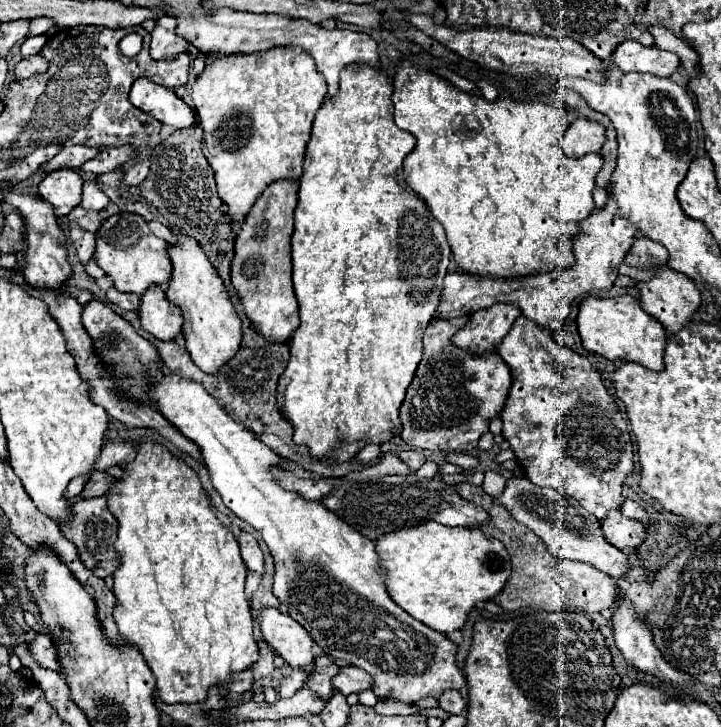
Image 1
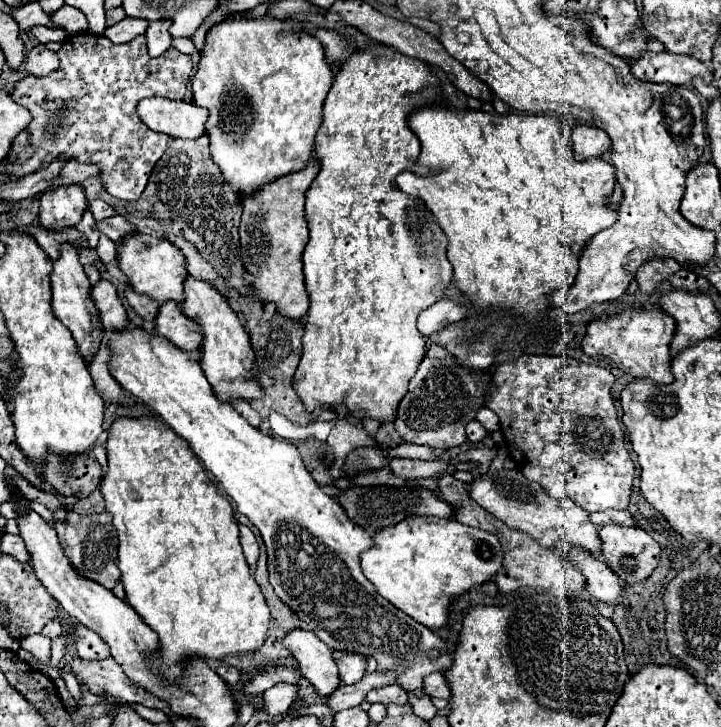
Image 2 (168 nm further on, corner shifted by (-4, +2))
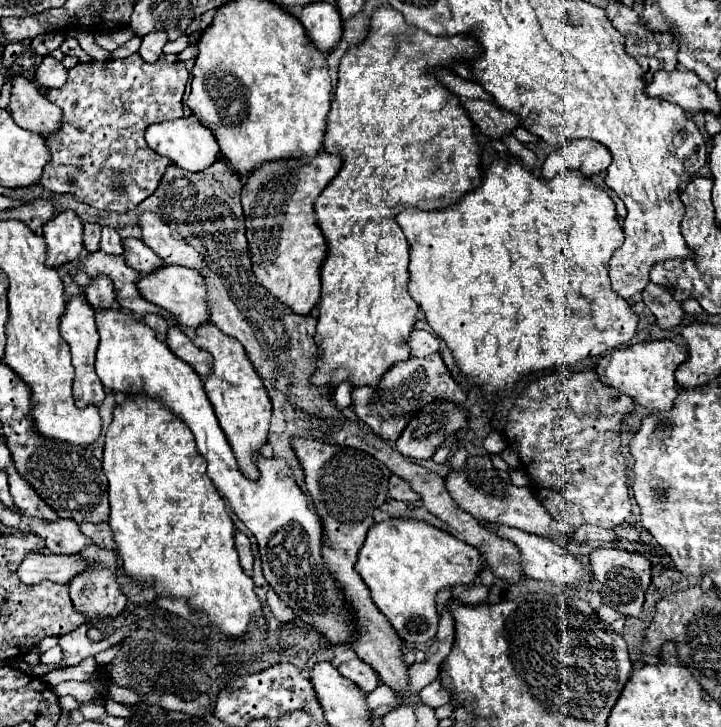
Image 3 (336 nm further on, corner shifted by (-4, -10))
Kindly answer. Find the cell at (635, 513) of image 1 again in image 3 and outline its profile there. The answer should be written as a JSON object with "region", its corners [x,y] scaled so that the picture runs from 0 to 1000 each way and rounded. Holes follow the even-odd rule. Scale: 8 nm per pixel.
{"region":[[[806,724],[795,729],[795,740],[798,746],[809,748],[809,746],[828,746],[828,748],[842,748],[847,743],[853,743],[853,732],[850,729],[836,729],[828,724]]]}

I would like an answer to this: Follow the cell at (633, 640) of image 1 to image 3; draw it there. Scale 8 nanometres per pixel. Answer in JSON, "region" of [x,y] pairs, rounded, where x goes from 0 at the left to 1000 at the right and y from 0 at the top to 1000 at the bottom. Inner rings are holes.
{"region":[[[692,724],[684,732],[692,740],[706,743],[717,751],[717,757],[723,762],[723,776],[725,776],[728,792],[742,795],[742,798],[761,798],[761,801],[770,801],[770,803],[789,803],[789,806],[798,803],[798,801],[803,801],[803,803],[817,803],[820,801],[820,790],[806,781],[806,770],[789,765],[773,746],[767,746],[761,740],[753,740],[753,737],[745,737],[745,735],[725,732],[720,726],[706,726],[706,724]]]}

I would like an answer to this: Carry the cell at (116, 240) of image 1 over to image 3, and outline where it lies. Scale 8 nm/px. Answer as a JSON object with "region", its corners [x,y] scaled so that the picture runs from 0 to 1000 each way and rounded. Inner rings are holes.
{"region":[[[229,366],[212,374],[209,380],[198,380],[190,388],[190,396],[201,413],[240,429],[248,437],[248,446],[257,451],[276,451],[279,446],[287,446],[293,437],[293,426],[284,413],[287,404],[284,382],[270,371],[251,369],[251,366]]]}

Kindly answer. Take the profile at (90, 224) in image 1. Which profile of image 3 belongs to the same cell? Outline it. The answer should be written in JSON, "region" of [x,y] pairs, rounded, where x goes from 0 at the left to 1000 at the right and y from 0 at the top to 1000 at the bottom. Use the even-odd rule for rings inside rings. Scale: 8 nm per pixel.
{"region":[[[176,327],[176,330],[171,330],[171,341],[173,341],[171,352],[173,352],[176,363],[179,363],[182,369],[187,369],[190,374],[196,374],[198,380],[204,380],[204,377],[221,371],[223,366],[229,366],[229,360],[226,360],[218,349],[212,349],[212,347],[209,347],[196,330],[190,330],[190,327]]]}

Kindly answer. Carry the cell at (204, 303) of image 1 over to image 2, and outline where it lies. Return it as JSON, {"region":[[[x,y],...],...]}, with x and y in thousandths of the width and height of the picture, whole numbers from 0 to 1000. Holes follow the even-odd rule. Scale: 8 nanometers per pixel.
{"region":[[[270,380],[257,382],[257,413],[248,424],[268,437],[282,451],[282,470],[279,470],[279,506],[295,531],[304,550],[318,553],[320,547],[362,547],[362,531],[351,525],[345,509],[351,506],[354,484],[348,479],[345,462],[331,440],[331,432],[318,421],[315,410],[307,407],[290,388],[276,385]]]}

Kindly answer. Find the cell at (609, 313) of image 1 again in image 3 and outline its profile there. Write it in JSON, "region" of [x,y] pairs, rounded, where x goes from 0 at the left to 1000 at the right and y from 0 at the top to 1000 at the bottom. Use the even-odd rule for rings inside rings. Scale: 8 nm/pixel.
{"region":[[[906,468],[881,473],[872,479],[847,481],[836,495],[828,501],[828,517],[836,528],[859,536],[861,542],[875,545],[883,556],[897,561],[900,567],[931,564],[939,547],[939,523],[936,509],[953,495],[956,484],[953,476],[936,473],[933,468]]]}

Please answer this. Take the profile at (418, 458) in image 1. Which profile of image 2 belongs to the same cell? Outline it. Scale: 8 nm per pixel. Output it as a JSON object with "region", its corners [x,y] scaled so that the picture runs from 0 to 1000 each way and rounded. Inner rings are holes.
{"region":[[[545,630],[540,635],[545,649],[556,657],[595,657],[595,655],[609,655],[617,649],[620,638],[614,633],[570,633],[570,630]]]}

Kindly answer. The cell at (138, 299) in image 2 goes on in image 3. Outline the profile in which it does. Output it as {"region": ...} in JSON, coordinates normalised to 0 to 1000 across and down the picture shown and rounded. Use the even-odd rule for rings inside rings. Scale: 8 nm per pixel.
{"region":[[[207,432],[207,435],[198,435],[198,443],[215,454],[215,459],[218,459],[218,465],[221,465],[223,470],[229,470],[229,465],[232,465],[232,451],[234,451],[234,443],[232,443],[229,437],[223,437],[223,435],[218,435],[218,432]]]}

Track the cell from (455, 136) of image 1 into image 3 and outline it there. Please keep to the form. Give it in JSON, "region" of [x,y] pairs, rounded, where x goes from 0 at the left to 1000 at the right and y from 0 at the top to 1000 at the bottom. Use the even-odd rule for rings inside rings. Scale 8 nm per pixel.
{"region":[[[692,215],[673,237],[670,253],[656,264],[645,267],[637,281],[628,286],[614,286],[612,292],[578,292],[578,286],[562,286],[556,297],[551,297],[551,308],[559,314],[559,322],[567,330],[570,358],[567,358],[567,404],[581,418],[595,451],[617,468],[623,481],[631,490],[631,501],[637,512],[648,520],[650,528],[664,531],[673,545],[687,547],[714,534],[714,528],[731,517],[734,512],[764,506],[764,503],[784,503],[811,495],[817,490],[831,490],[842,481],[861,479],[881,462],[881,451],[886,435],[878,429],[870,413],[864,413],[856,402],[850,402],[842,371],[850,347],[864,336],[864,316],[853,303],[853,281],[842,270],[842,264],[825,256],[820,248],[811,248],[803,237],[784,237],[778,245],[770,248],[748,248],[736,237],[723,228],[720,217],[700,217]]]}

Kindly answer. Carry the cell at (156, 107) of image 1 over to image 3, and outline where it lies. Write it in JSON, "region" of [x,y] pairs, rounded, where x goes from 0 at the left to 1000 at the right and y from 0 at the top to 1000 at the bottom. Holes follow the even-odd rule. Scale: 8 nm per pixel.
{"region":[[[270,160],[234,165],[234,168],[223,168],[223,171],[209,171],[201,182],[201,193],[204,193],[209,206],[234,217],[243,228],[248,228],[259,237],[282,237],[295,223],[301,223],[301,217],[307,212],[301,190],[295,187],[295,182],[290,176],[284,176]]]}

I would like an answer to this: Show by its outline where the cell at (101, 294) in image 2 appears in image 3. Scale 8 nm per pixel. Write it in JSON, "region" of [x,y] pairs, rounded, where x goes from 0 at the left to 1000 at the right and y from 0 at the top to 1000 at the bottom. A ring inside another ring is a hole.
{"region":[[[146,377],[129,380],[115,404],[118,404],[121,415],[129,424],[154,424],[154,421],[160,421],[160,396],[154,391],[154,382],[146,380]]]}

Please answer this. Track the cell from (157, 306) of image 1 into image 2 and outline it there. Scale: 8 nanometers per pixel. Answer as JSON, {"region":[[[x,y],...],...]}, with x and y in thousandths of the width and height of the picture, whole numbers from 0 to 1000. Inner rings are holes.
{"region":[[[232,413],[221,421],[218,437],[215,437],[215,454],[226,465],[232,465],[237,473],[259,484],[273,481],[279,473],[276,446],[262,435],[257,435],[248,426],[248,418],[240,413]]]}

